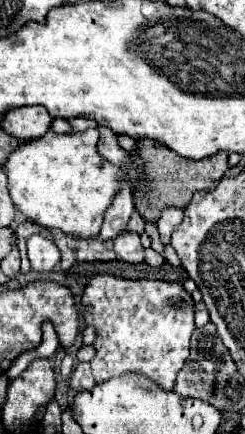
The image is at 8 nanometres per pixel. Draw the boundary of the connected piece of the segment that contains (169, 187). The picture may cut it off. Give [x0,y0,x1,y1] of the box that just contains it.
[133,139,229,221]

